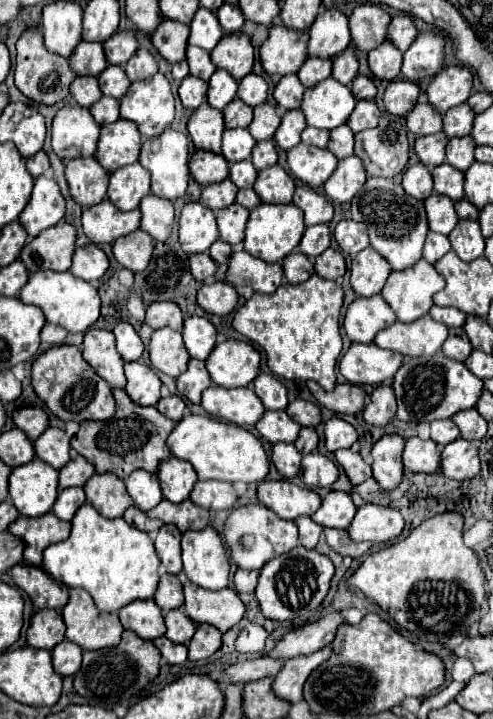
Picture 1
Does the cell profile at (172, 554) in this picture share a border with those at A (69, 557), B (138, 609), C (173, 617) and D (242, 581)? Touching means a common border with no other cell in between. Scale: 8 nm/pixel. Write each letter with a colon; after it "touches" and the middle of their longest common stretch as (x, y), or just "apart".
A: touches (156, 553)
B: apart
C: apart
D: apart

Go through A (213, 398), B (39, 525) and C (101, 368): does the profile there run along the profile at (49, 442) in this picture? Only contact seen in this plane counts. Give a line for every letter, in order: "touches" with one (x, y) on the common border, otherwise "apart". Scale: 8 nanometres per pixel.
A: apart
B: apart
C: apart

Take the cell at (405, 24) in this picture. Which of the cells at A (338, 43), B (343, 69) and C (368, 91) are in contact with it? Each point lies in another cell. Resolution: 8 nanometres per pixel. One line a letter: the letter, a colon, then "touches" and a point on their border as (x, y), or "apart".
A: apart
B: apart
C: apart

